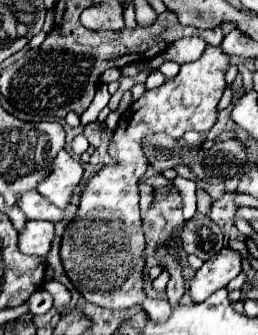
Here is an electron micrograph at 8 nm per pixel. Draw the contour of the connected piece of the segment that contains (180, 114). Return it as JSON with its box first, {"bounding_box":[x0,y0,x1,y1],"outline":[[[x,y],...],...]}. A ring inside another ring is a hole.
{"bounding_box":[60,46,228,310],"outline":[[[208,46],[196,62],[182,64],[180,74],[174,80],[166,80],[160,88],[144,92],[140,100],[120,116],[118,128],[114,130],[114,136],[108,144],[110,156],[116,160],[116,165],[104,166],[82,188],[78,212],[62,234],[60,242],[60,260],[64,272],[88,302],[110,310],[128,310],[144,302],[146,240],[142,234],[138,208],[138,180],[146,172],[148,160],[142,160],[142,136],[150,132],[166,132],[172,138],[180,138],[186,130],[208,132],[216,122],[216,106],[226,88],[226,68],[228,56],[222,54],[220,48]],[[84,216],[98,216],[96,222],[104,226],[84,228]],[[114,224],[118,228],[116,232],[112,232]]]}

